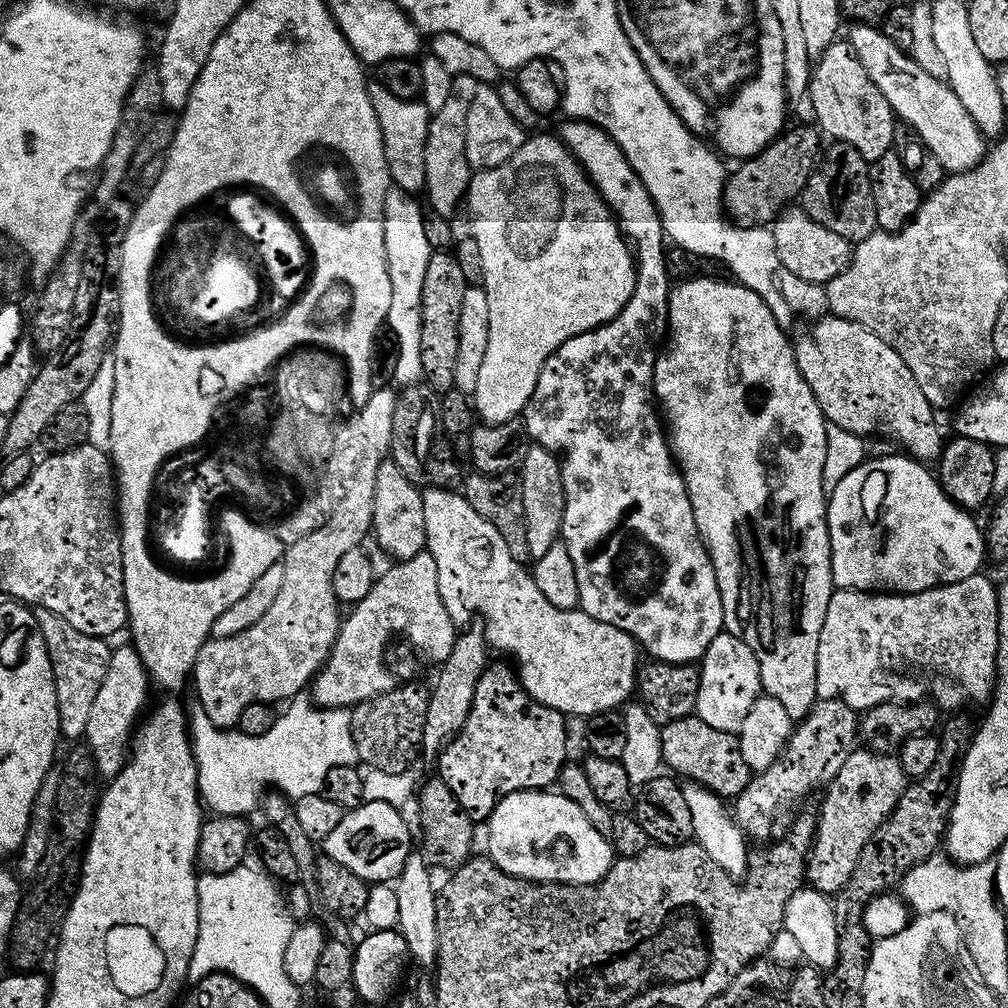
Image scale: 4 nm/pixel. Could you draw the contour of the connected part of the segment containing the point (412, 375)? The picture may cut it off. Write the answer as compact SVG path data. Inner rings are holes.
M390 190L384 203L384 237L386 258L390 274L390 310L386 321L396 335L396 380L397 385L421 383L424 375L420 357L420 303L422 302L422 278L426 278L426 262L430 262L433 248L426 242L422 230L421 205L416 205L409 193Z

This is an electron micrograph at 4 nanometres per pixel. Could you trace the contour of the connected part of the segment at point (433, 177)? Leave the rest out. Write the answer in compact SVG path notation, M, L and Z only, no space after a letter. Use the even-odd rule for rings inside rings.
M453 76L450 94L443 103L442 110L431 113L426 134L426 182L424 192L428 196L427 207L444 217L451 217L456 207L461 207L465 199L468 182L474 175L466 158L466 113L470 102L474 102L477 86L474 78Z

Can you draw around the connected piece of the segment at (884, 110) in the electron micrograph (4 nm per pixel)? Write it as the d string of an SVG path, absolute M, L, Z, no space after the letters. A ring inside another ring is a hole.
M847 43L831 44L815 61L806 100L812 103L819 131L825 137L832 136L828 138L833 141L842 140L854 146L864 160L871 162L893 151L897 117Z

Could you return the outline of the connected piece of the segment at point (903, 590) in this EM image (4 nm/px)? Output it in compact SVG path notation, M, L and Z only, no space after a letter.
M907 455L900 456L880 456L877 460L872 458L865 459L863 464L854 466L854 470L850 470L850 474L846 474L846 478L842 478L842 482L838 482L838 486L834 486L834 490L826 500L826 515L828 518L828 537L830 538L830 550L832 551L832 582L837 589L855 588L857 592L867 592L869 590L883 590L888 594L915 594L924 592L927 588L937 588L939 584L953 584L954 582L962 582L966 578L977 575L981 571L980 563L986 557L986 536L978 525L972 521L973 513L971 511L960 508L947 498L939 498L940 500L927 500L924 496L941 495L939 479L931 471L928 472L921 461Z

